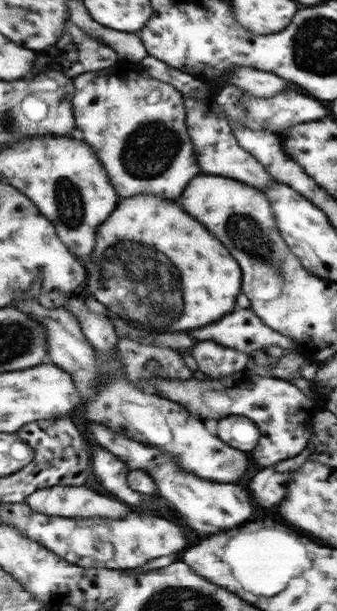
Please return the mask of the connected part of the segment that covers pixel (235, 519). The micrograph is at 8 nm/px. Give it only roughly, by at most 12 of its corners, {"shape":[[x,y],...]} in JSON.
{"shape":[[89,421],[97,444],[144,470],[195,531],[218,534],[257,511],[237,485],[180,469],[158,447]]}

